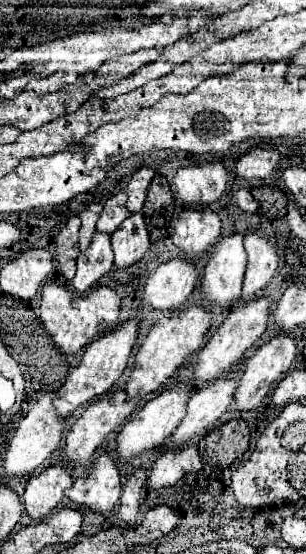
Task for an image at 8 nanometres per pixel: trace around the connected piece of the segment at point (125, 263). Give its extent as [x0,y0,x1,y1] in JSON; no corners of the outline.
[111,215,149,269]

